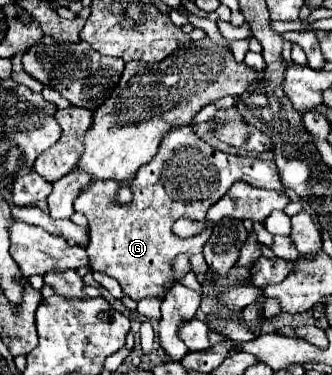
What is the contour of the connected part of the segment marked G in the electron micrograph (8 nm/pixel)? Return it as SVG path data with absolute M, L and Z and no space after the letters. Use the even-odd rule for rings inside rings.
M177 127L169 131L155 157L139 167L131 179L133 199L129 205L115 203L115 183L111 183L111 179L97 179L75 199L75 211L89 219L87 255L91 269L115 277L121 283L123 293L135 301L165 295L163 285L173 281L171 259L179 253L189 257L193 273L207 273L209 267L201 251L211 233L203 231L189 239L177 239L171 227L181 217L205 221L207 209L217 203L235 181L245 181L259 189L285 191L273 161L217 151L201 141L191 127Z

